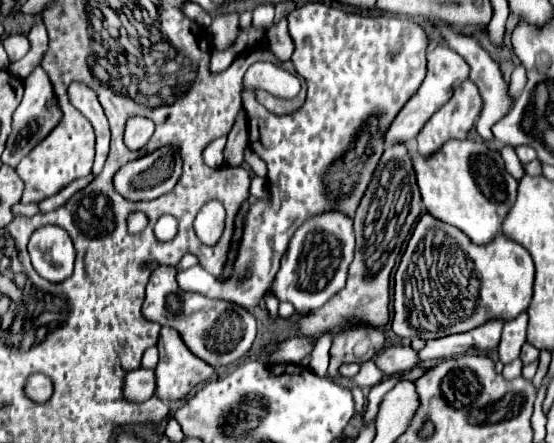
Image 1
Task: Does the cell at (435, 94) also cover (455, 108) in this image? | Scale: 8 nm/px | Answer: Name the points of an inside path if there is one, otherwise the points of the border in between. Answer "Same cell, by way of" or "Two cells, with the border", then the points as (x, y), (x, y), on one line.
Two cells, with the border (414, 142), (417, 134), (432, 119), (433, 114), (438, 112), (439, 108), (451, 99), (453, 92), (465, 80), (469, 79)

